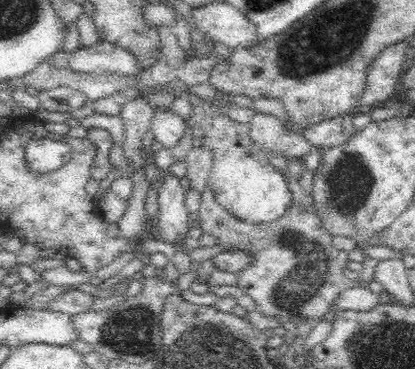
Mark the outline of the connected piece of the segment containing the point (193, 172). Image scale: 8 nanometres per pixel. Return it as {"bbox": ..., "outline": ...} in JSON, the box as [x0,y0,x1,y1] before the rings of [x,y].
{"bbox":[184,147,214,193],"outline":[[[192,147],[184,159],[188,167],[186,186],[201,193],[208,184],[212,167],[214,167],[214,154],[206,147]]]}

